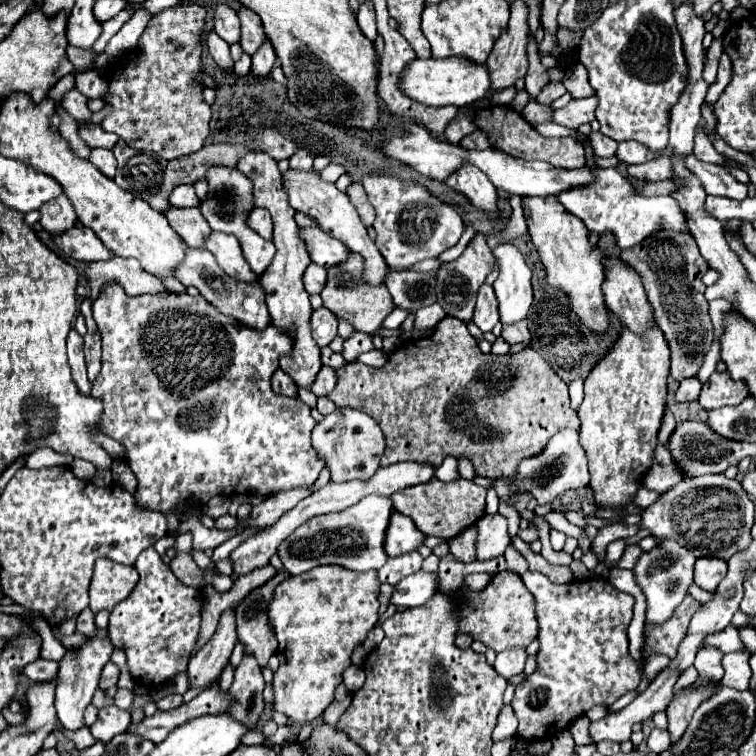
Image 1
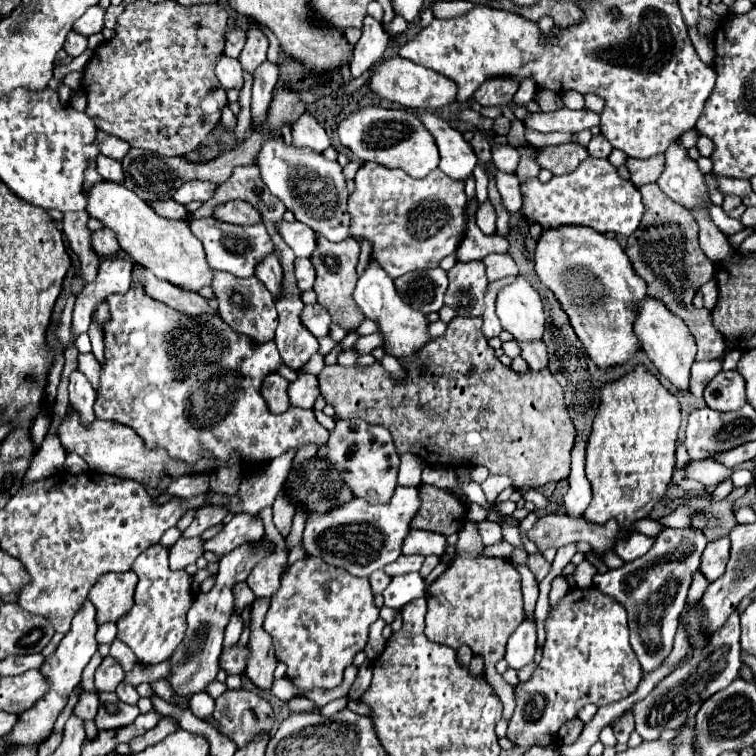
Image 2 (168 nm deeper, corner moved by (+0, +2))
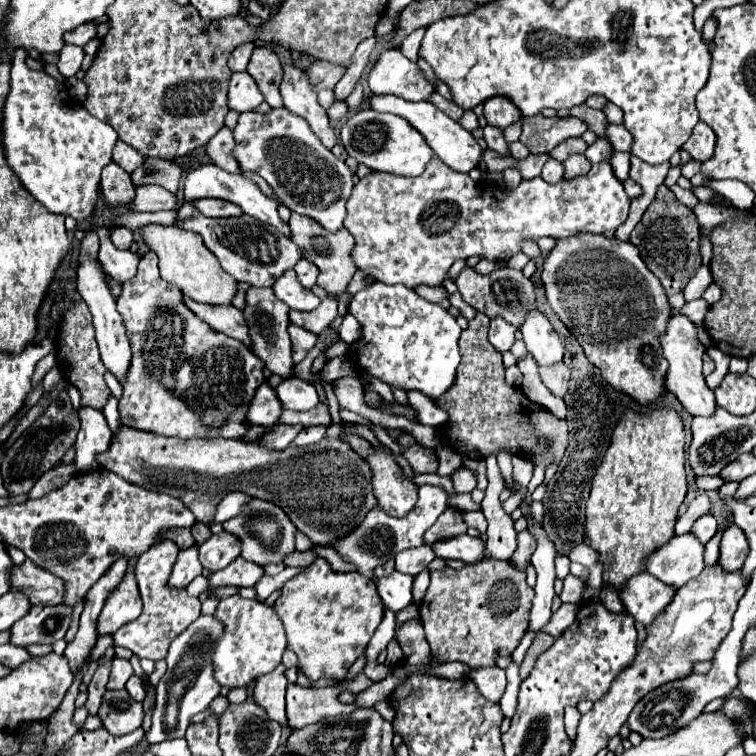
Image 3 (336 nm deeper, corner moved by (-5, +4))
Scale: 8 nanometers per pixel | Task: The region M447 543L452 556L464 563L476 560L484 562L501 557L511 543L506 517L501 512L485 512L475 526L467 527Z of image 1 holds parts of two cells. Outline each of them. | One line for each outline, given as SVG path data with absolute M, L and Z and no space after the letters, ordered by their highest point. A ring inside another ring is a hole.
M485 512L475 523L477 529L475 551L477 561L484 562L503 556L511 543L507 533L506 517L501 512L489 514Z
M476 526L467 527L456 538L447 541L450 553L455 559L469 563L477 560L475 544L476 544L477 529Z

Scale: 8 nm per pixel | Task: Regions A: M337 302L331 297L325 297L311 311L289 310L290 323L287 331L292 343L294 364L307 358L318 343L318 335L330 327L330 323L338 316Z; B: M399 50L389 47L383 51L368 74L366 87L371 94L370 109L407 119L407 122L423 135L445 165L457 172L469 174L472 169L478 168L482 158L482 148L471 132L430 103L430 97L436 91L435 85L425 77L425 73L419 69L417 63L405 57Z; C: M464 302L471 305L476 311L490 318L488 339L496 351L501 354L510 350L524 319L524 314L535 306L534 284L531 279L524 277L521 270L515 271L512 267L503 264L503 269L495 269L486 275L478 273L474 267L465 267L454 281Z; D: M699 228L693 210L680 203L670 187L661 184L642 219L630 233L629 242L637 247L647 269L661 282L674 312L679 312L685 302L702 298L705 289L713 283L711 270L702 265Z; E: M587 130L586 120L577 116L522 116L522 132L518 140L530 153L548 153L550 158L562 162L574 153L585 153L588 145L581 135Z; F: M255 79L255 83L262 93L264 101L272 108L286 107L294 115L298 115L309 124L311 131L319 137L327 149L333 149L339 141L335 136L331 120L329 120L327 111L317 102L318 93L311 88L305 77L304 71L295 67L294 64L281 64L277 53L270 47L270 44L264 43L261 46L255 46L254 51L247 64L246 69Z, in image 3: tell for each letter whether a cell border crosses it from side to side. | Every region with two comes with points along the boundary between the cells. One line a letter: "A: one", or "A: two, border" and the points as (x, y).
A: two, border (290, 322), (292, 321), (317, 335)
B: two, border (371, 95), (373, 93), (390, 93), (412, 101), (429, 100)
C: two, border (490, 319), (500, 314), (518, 327)
D: two, border (701, 264), (684, 286), (683, 297), (685, 301)
E: two, border (580, 137), (574, 136), (564, 139), (548, 154)
F: two, border (282, 65), (283, 73), (279, 83), (279, 94), (284, 105)

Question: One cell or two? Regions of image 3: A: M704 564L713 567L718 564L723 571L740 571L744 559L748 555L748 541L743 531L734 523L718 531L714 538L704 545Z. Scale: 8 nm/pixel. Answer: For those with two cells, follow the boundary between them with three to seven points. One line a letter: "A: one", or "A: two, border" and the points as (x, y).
A: two, border (723, 529), (719, 535), (718, 563)

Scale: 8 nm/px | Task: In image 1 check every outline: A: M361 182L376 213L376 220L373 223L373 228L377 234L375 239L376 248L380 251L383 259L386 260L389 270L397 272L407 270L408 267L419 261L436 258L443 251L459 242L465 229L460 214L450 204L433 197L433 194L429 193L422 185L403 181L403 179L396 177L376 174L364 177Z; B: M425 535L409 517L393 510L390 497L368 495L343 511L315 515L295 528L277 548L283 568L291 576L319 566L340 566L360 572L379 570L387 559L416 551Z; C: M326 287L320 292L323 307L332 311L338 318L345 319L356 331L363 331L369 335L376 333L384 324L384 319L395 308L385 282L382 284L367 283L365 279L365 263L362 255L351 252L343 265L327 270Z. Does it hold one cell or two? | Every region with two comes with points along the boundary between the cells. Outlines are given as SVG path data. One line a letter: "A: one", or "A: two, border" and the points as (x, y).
A: one
B: two, border (393, 510), (389, 514), (388, 525), (384, 531), (384, 551), (389, 557)
C: one

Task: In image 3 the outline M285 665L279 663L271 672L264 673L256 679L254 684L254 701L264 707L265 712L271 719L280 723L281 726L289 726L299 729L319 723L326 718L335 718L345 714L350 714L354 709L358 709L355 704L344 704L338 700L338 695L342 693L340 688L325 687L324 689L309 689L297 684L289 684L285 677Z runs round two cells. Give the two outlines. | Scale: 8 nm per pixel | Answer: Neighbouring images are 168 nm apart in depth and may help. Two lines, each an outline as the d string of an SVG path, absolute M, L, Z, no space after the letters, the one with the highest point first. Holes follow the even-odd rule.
M279 663L271 672L264 673L254 684L254 701L264 707L271 719L287 726L286 689L289 686L285 677L285 665Z
M289 684L286 689L286 719L288 726L299 729L319 723L326 718L350 714L358 709L355 704L344 704L338 700L340 688L325 687L309 689Z

